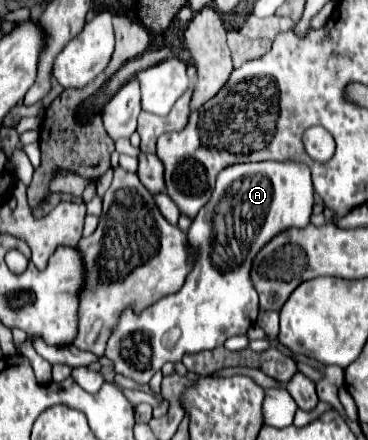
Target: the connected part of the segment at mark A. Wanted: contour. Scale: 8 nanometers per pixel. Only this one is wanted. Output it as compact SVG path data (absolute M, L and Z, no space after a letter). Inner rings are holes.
M249 162L219 172L211 200L187 232L195 248L195 264L183 288L139 314L129 306L121 312L105 350L115 372L147 384L165 362L181 362L185 354L211 350L229 336L247 334L259 312L257 292L249 278L255 252L281 230L309 226L313 202L311 172L303 162Z

